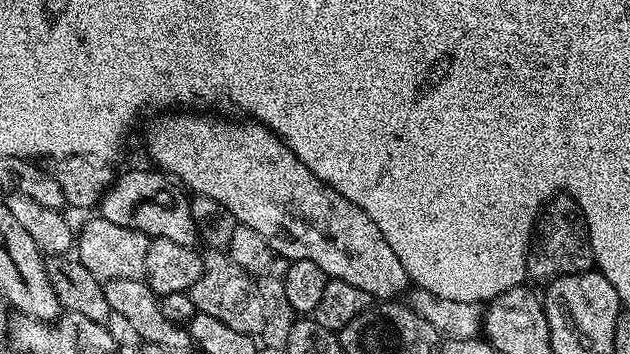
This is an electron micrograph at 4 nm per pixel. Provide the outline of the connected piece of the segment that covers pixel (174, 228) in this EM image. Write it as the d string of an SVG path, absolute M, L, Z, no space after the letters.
M139 168L136 172L127 172L123 177L112 179L111 187L107 189L103 194L102 200L99 201L97 208L100 212L102 219L108 220L109 222L114 222L116 226L125 226L126 228L132 228L138 232L143 232L148 238L169 238L169 242L181 242L181 246L189 246L190 248L195 248L196 245L200 243L199 232L195 228L195 223L193 222L193 214L191 213L191 202L188 193L184 191L182 187L172 177L164 174L159 170L150 170L151 172L146 172L145 169Z

